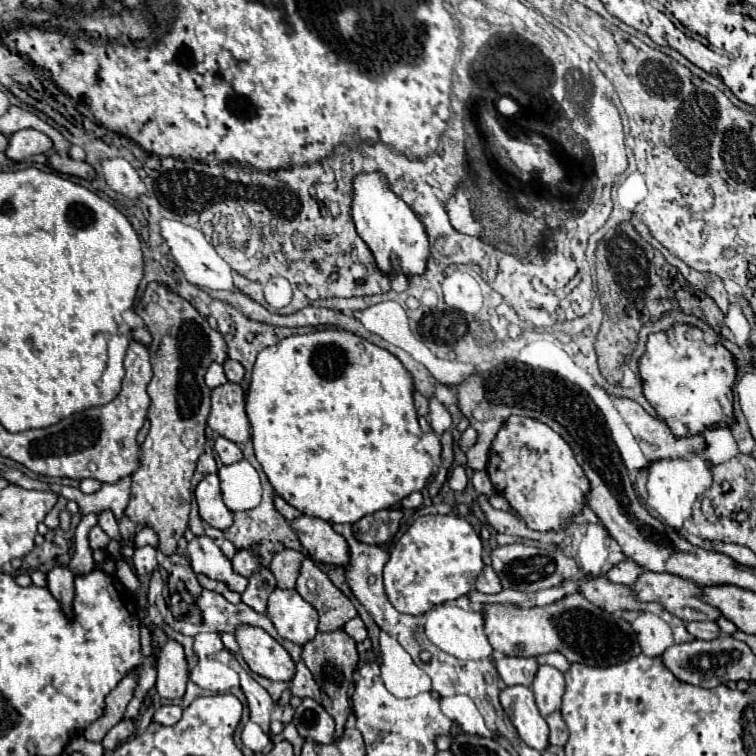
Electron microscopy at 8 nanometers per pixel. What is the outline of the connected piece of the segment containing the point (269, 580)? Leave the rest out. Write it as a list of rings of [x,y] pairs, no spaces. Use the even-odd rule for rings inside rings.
[[[261,569],[259,573],[249,577],[249,585],[247,589],[241,593],[241,601],[245,605],[249,605],[251,609],[255,609],[257,613],[265,613],[267,607],[267,597],[271,595],[271,591],[277,587],[275,577],[269,569]]]

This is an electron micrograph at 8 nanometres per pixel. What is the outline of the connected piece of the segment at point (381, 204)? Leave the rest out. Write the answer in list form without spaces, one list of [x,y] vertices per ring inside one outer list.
[[[363,173],[363,175],[357,175],[353,179],[353,221],[355,221],[359,237],[371,249],[371,253],[375,257],[375,263],[377,263],[381,273],[385,273],[385,275],[403,273],[405,277],[413,277],[413,275],[423,275],[425,273],[427,259],[429,259],[429,241],[427,241],[427,235],[425,235],[425,227],[419,221],[419,217],[405,205],[405,201],[401,201],[389,189],[389,183],[379,173]]]

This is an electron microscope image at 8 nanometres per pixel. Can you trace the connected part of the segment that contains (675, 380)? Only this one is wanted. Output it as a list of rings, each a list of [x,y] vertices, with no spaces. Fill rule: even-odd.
[[[677,325],[669,333],[649,335],[647,351],[639,361],[645,397],[677,437],[697,435],[717,425],[729,425],[733,411],[733,357],[721,345],[707,345],[703,333],[695,327]],[[669,333],[677,339],[677,347],[667,343]]]

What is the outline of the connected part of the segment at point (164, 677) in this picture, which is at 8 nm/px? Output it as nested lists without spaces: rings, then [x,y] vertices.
[[[167,641],[157,659],[157,693],[165,699],[177,699],[185,693],[185,685],[189,681],[187,661],[183,655],[183,647],[177,641]]]

